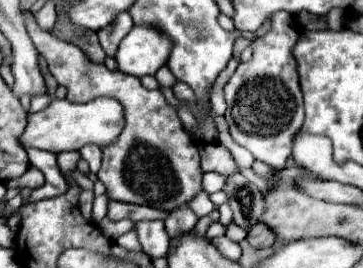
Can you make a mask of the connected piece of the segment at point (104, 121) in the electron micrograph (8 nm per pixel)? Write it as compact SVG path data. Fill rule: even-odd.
M100 97L84 105L70 103L68 99L54 99L50 107L46 107L44 111L28 115L28 125L26 125L26 131L20 135L20 145L36 147L36 149L50 151L50 153L78 151L86 143L108 145L120 135L124 127L122 119L124 119L122 105L110 97L108 99Z

